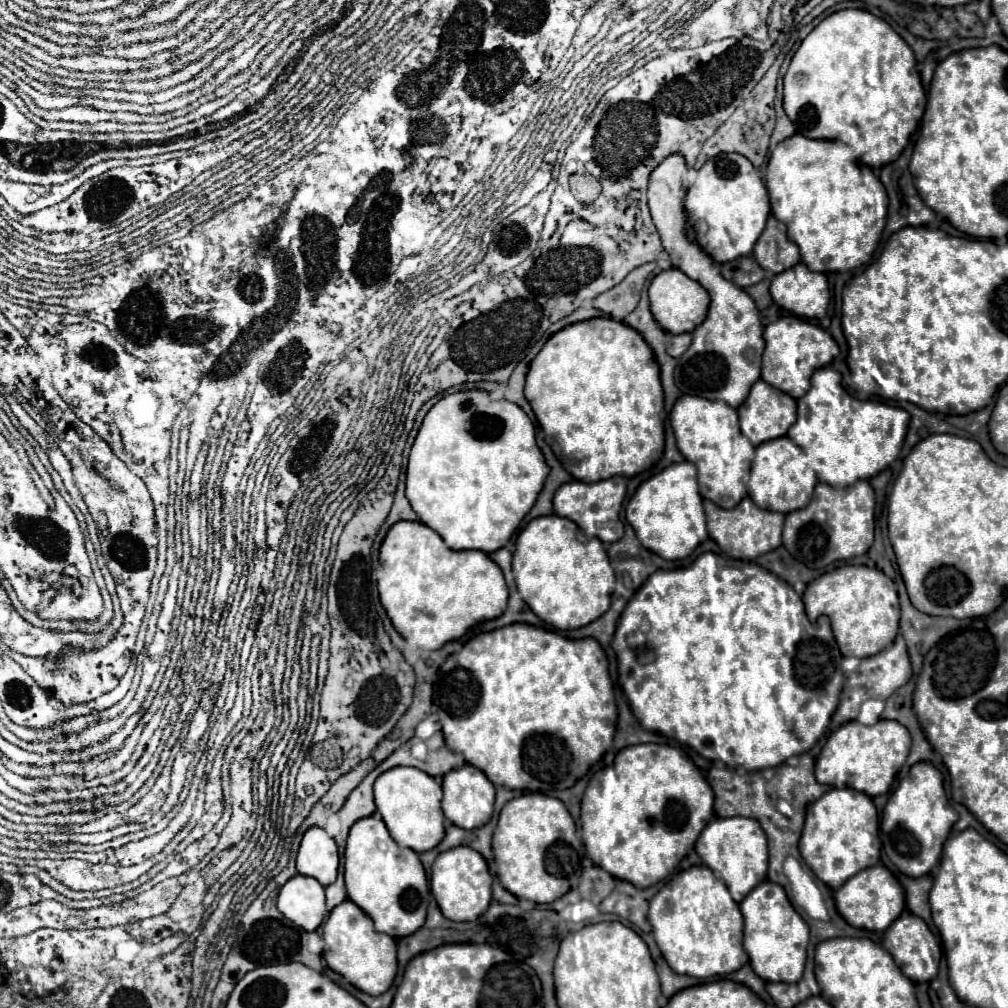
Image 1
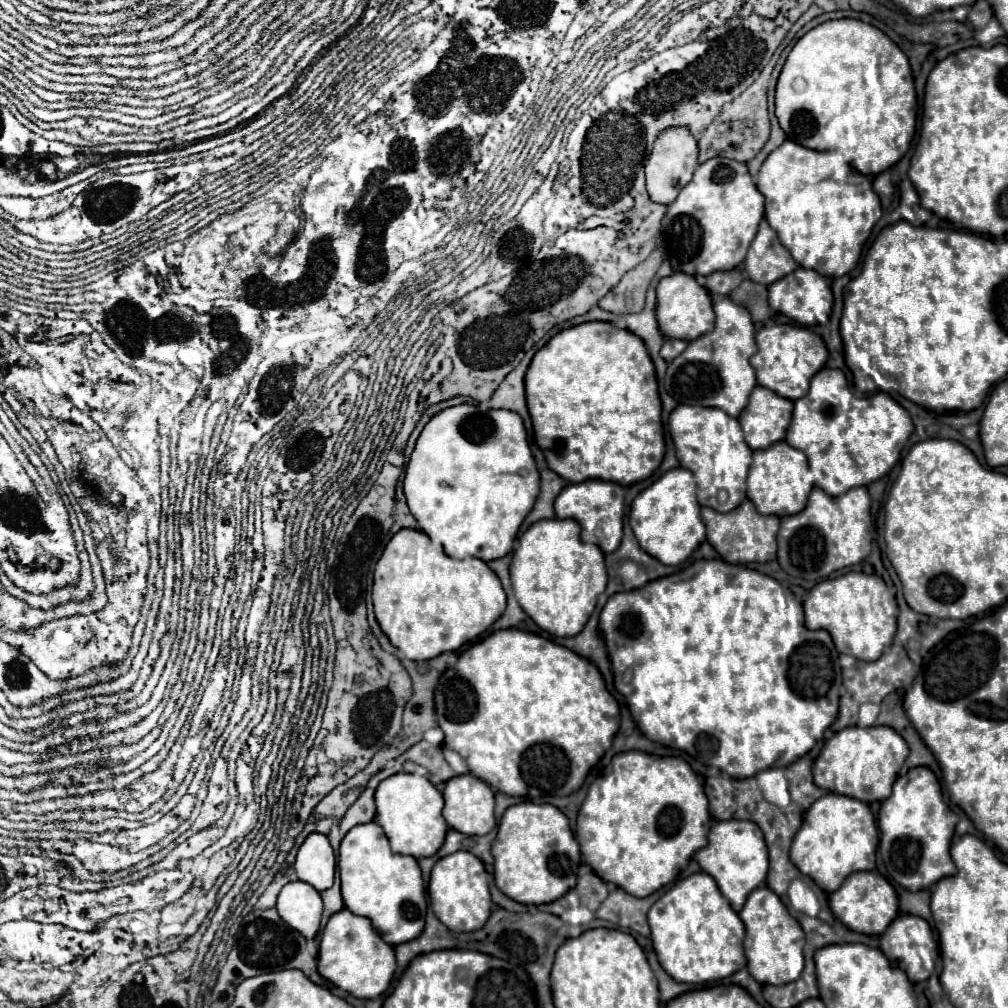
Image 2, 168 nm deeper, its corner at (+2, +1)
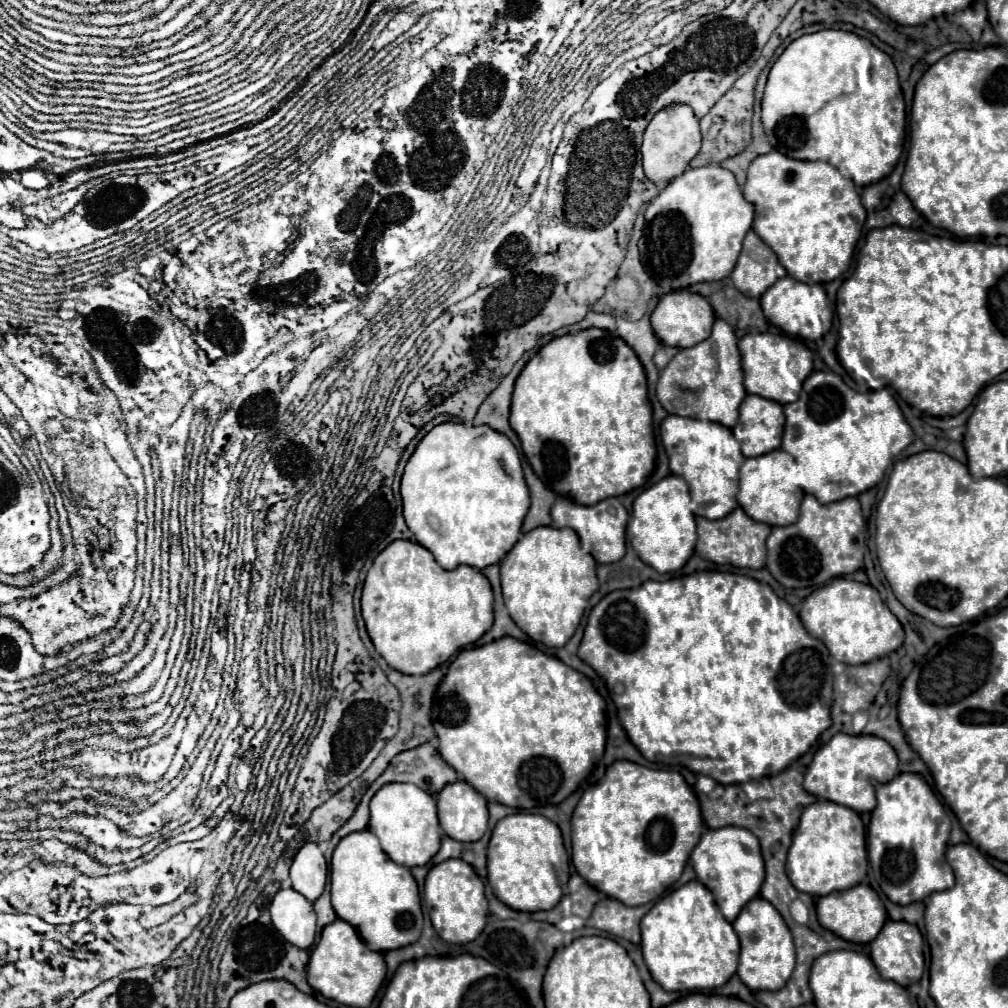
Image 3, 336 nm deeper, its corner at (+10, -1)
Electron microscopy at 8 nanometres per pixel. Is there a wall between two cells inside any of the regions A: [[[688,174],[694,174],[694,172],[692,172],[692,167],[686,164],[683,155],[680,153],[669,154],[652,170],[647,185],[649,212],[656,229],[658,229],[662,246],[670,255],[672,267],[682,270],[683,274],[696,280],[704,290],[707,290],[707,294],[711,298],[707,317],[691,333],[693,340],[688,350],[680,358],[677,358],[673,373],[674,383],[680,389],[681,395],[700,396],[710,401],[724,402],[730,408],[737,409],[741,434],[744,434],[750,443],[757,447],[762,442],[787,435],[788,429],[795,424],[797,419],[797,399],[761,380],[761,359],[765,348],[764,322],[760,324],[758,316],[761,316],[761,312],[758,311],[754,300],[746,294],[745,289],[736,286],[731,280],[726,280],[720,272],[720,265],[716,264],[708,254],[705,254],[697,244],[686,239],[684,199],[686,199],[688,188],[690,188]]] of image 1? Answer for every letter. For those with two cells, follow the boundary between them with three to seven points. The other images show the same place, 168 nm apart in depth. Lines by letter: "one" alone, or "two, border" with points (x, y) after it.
A: two, border (760, 379), (750, 387), (745, 399), (737, 408)

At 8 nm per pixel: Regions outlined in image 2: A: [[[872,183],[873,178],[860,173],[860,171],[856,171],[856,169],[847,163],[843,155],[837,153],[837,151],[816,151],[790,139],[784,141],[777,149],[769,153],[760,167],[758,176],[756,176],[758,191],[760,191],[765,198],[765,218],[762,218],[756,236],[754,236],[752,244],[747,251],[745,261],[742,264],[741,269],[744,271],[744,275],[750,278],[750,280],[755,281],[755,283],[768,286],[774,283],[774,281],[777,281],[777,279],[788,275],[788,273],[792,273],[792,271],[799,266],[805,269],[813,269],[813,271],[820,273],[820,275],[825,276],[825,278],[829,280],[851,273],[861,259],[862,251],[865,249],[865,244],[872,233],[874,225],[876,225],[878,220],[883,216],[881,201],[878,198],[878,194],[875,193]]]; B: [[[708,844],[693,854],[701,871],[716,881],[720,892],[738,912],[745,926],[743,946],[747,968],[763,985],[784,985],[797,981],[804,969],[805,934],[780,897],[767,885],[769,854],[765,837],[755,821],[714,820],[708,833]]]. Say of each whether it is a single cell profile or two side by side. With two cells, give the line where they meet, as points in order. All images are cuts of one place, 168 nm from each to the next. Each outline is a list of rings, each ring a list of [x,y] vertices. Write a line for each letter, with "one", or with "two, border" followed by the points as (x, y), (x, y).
A: two, border (765, 218), (776, 233), (781, 244), (799, 265)
B: two, border (766, 884), (764, 883), (754, 888), (747, 895), (739, 912)

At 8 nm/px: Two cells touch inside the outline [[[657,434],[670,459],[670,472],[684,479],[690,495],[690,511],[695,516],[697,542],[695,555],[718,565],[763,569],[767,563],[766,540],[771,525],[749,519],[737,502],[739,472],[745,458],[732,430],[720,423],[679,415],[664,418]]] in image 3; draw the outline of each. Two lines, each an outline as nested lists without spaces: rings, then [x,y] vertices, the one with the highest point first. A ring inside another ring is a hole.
[[[670,414],[661,423],[657,434],[670,459],[669,470],[688,485],[692,514],[710,520],[723,519],[729,515],[739,506],[739,472],[745,460],[740,443],[733,438],[732,430],[720,423]]]
[[[740,506],[723,519],[710,520],[695,516],[695,522],[697,526],[695,555],[718,565],[747,567],[755,570],[765,568],[767,563],[765,543],[770,535],[771,525],[749,519]]]

